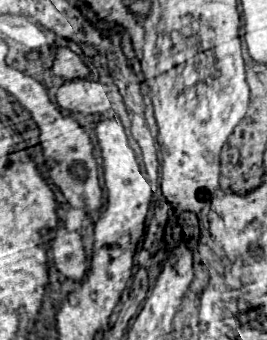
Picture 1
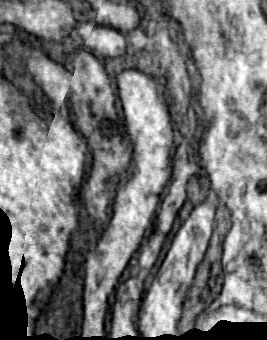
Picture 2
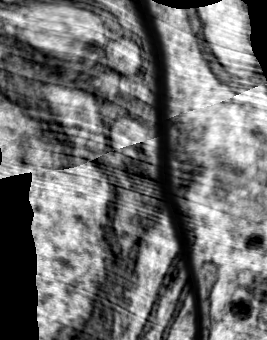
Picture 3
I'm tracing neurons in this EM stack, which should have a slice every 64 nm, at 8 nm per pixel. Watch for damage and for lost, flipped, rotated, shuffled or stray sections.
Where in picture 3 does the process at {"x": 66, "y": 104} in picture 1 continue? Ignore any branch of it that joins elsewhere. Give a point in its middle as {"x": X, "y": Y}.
{"x": 109, "y": 84}

